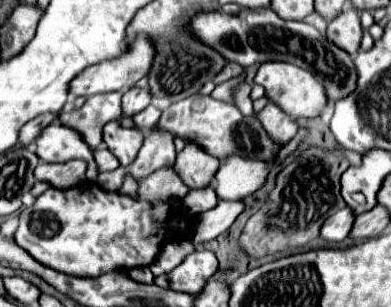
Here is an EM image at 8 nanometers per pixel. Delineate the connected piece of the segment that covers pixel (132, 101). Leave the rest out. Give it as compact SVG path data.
M131 88L123 94L123 116L133 116L135 112L141 112L151 102L149 88Z

